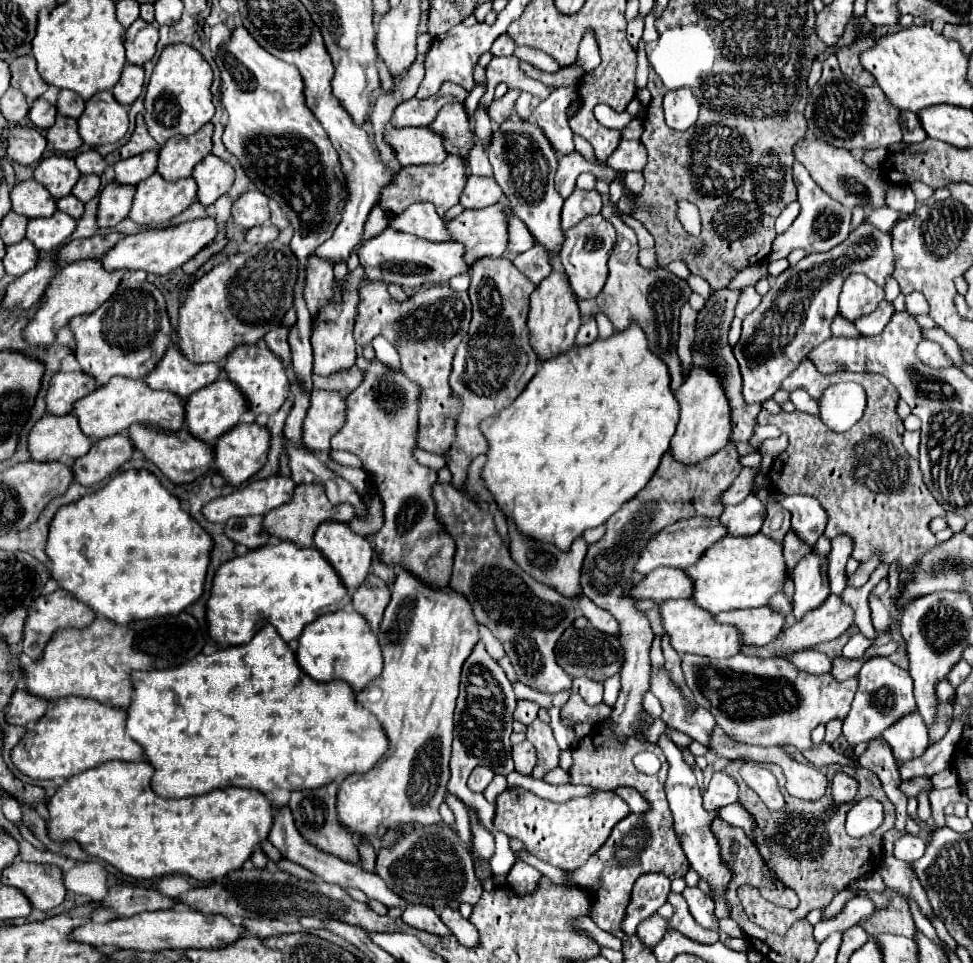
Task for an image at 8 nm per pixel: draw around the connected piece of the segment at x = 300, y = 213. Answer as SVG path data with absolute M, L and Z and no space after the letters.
M240 25L232 29L230 39L218 47L214 61L222 75L222 105L228 111L224 145L240 161L248 179L264 195L280 203L294 227L290 249L300 261L300 283L294 287L296 323L290 327L288 343L292 349L294 375L312 389L312 319L304 301L304 277L308 257L332 235L346 203L340 161L324 129L320 129L320 123L316 123L316 117L304 105L304 83L296 67L264 51L256 39L248 35L246 27Z

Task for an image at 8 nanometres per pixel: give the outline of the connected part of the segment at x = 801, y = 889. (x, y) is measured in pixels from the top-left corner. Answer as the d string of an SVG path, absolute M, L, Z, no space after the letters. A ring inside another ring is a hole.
M732 763L730 767L724 769L724 773L730 773L732 779L736 779L736 783L738 783L738 789L740 789L738 803L742 807L746 807L746 811L754 817L754 823L756 823L754 843L756 843L762 859L772 869L772 873L780 879L782 885L790 887L792 891L796 891L800 895L802 905L794 913L802 911L798 917L804 919L804 915L808 911L826 907L832 901L832 897L840 889L844 889L844 885L848 885L850 881L856 881L862 875L868 875L868 873L874 871L876 863L882 857L882 835L888 829L894 827L896 811L894 811L894 805L890 803L890 799L886 797L880 779L872 771L868 771L864 767L858 767L856 771L850 769L850 767L842 769L846 775L850 775L850 777L854 775L856 777L856 781L858 781L858 795L850 803L838 805L834 815L832 815L832 819L826 819L826 815L824 815L824 809L832 803L830 795L826 795L826 797L822 797L822 799L818 799L814 803L790 797L786 793L786 789L784 789L782 769L780 767L770 767L770 771L778 779L780 791L782 791L782 795L786 799L786 809L784 811L770 811L760 801L760 797L740 779L740 775L736 771L736 763ZM864 797L874 797L874 799L878 799L884 805L884 823L872 835L862 837L862 839L854 839L844 829L844 817L846 817L846 811L854 803L864 799Z

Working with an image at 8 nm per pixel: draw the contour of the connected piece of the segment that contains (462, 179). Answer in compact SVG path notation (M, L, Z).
M448 155L444 163L440 165L428 165L428 167L402 167L396 181L392 181L388 187L384 187L380 195L380 207L384 211L390 211L392 215L404 211L404 207L418 203L418 201L430 201L436 205L436 211L440 217L454 207L460 199L460 193L466 183L466 165L458 155Z

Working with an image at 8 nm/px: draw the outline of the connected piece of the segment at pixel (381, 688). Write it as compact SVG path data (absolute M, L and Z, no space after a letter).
M398 571L394 591L392 591L392 601L388 603L388 607L384 611L384 617L382 617L382 623L380 623L380 633L378 633L378 641L380 641L380 649L382 649L382 657L384 657L384 669L378 675L378 679L372 679L372 683L368 683L368 687L364 687L364 691L356 693L356 703L362 705L364 709L368 709L372 715L376 715L376 719L382 723L382 729L388 735L388 749L368 773L348 775L338 789L336 811L338 811L340 823L346 827L348 833L360 835L364 839L374 837L374 839L380 841L390 829L402 829L406 825L432 825L432 823L442 821L440 813L438 813L438 807L444 801L446 785L448 785L448 779L450 779L448 761L450 761L450 745L452 745L452 731L454 731L454 707L456 707L456 697L458 697L460 671L462 671L462 663L472 653L472 647L478 643L478 639L480 637L478 637L476 619L472 615L472 605L468 601L464 601L462 595L456 595L450 587L448 587L448 595L444 595L444 591L428 591L428 587L424 587L424 583L420 583L418 579L412 579L412 575L408 575L408 571Z

